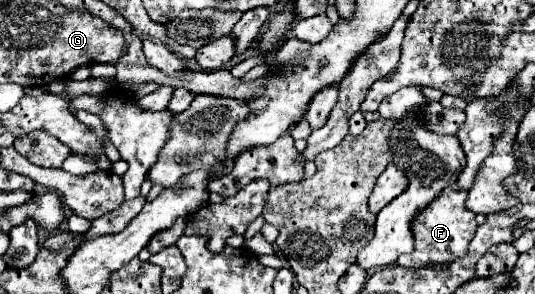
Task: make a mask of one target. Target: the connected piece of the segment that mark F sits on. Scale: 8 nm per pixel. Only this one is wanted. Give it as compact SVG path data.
M449 184L449 188L445 188L445 192L433 200L413 222L415 250L413 254L399 256L397 264L405 268L445 268L449 262L465 256L467 244L477 230L475 214L465 208L465 200L467 192L459 190L457 184Z

